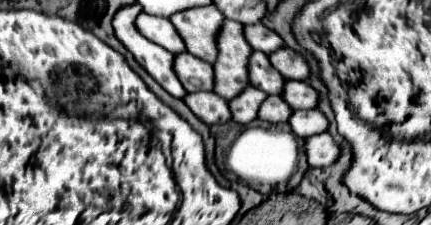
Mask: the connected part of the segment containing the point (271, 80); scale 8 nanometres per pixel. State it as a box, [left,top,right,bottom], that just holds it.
[247,53,283,95]

